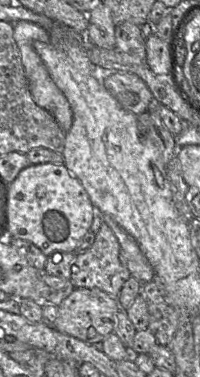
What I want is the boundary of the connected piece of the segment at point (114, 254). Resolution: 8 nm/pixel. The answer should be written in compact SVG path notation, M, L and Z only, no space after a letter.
M106 223L101 224L95 237L89 249L75 253L71 282L75 288L98 288L117 298L131 274L120 262L120 244Z

